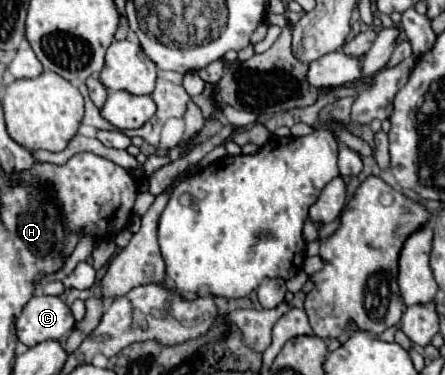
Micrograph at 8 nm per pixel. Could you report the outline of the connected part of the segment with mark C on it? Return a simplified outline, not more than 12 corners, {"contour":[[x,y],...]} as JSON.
{"contour":[[32,297],[16,321],[34,347],[62,341],[74,317],[60,297]]}

